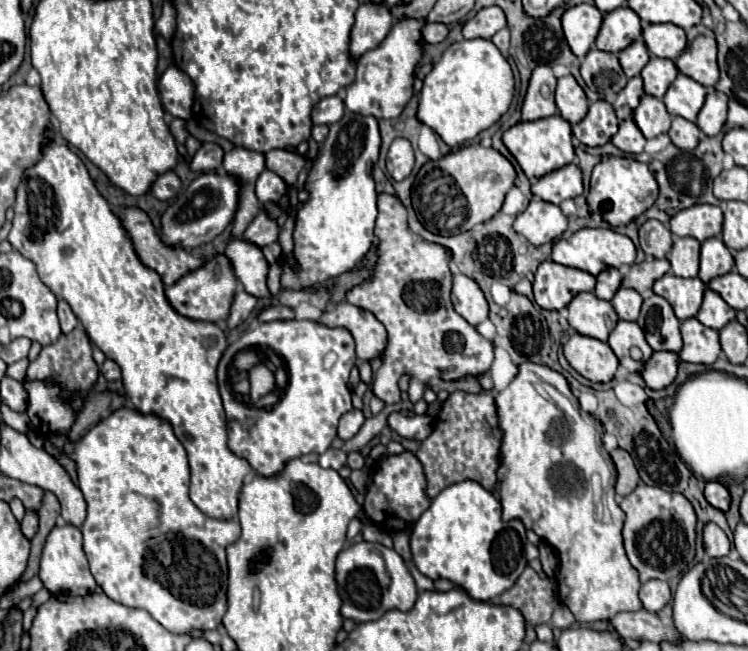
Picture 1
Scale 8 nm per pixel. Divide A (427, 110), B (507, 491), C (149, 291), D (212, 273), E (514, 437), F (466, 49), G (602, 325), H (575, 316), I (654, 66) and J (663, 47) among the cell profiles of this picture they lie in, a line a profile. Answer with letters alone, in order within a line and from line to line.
A F
B E
C
D
G H
I
J

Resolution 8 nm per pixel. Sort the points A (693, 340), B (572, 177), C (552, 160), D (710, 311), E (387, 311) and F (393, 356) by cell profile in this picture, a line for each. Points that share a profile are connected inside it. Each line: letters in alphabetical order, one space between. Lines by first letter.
A
B
C
D
E F

